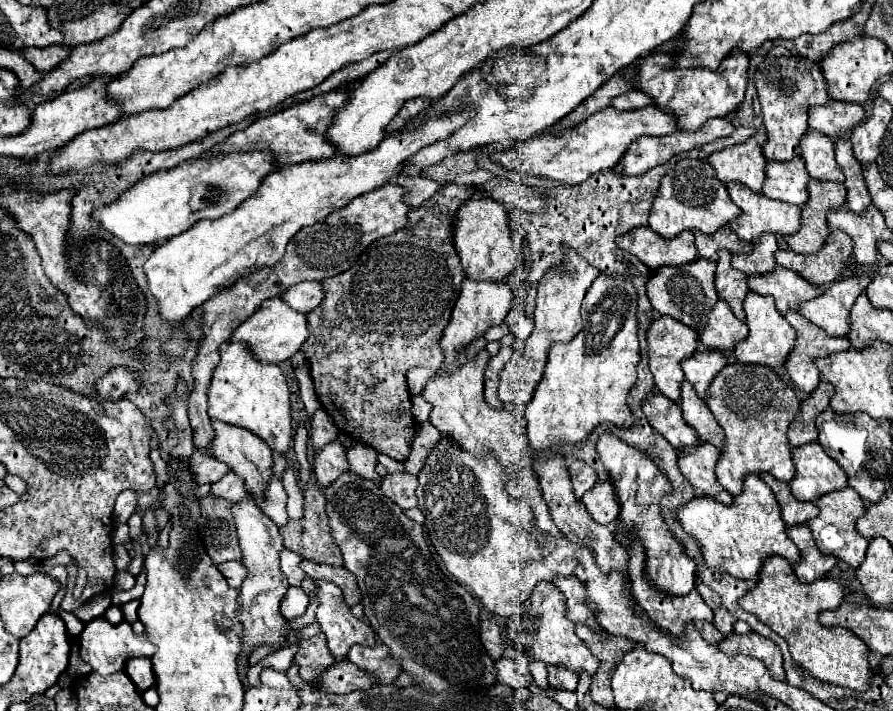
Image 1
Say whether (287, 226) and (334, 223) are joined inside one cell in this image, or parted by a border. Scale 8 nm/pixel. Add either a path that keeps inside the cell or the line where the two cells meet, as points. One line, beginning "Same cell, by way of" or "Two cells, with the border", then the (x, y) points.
Two cells, with the border (287, 246), (292, 237), (295, 237), (296, 233), (300, 232), (300, 229), (315, 225), (318, 221), (323, 221), (328, 217), (330, 213), (345, 207)

